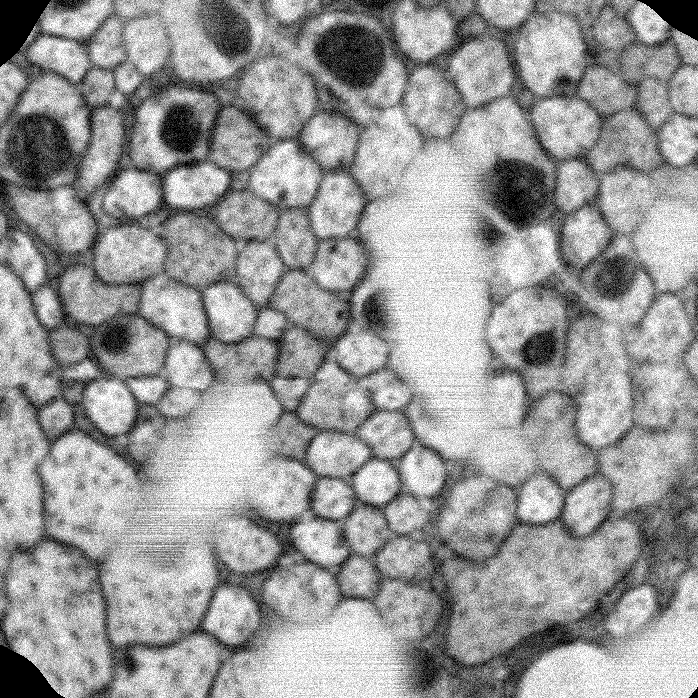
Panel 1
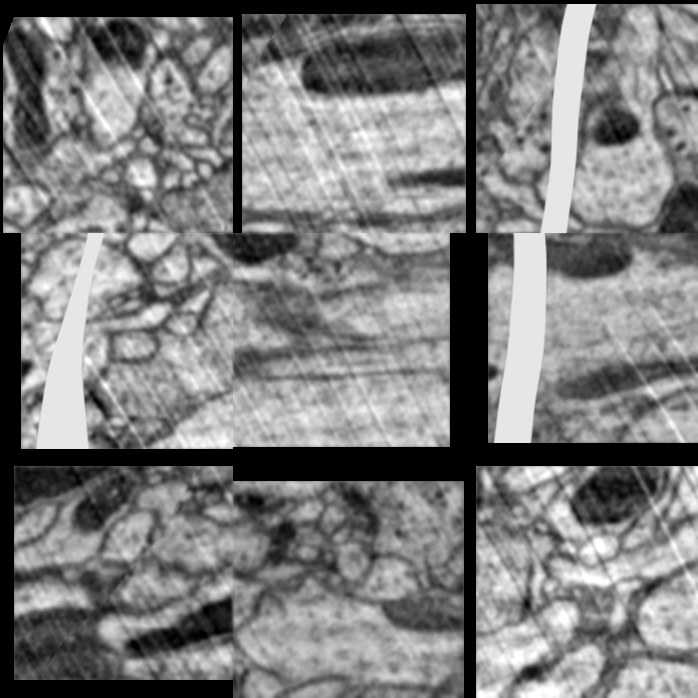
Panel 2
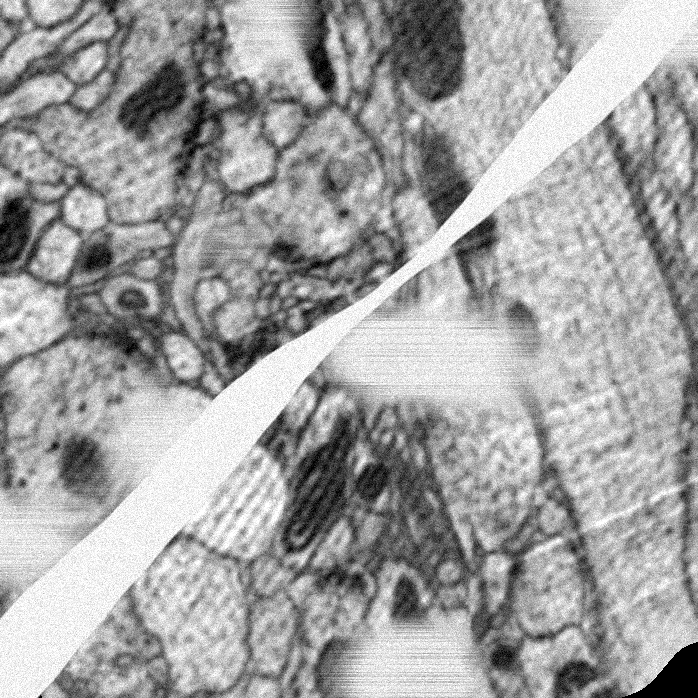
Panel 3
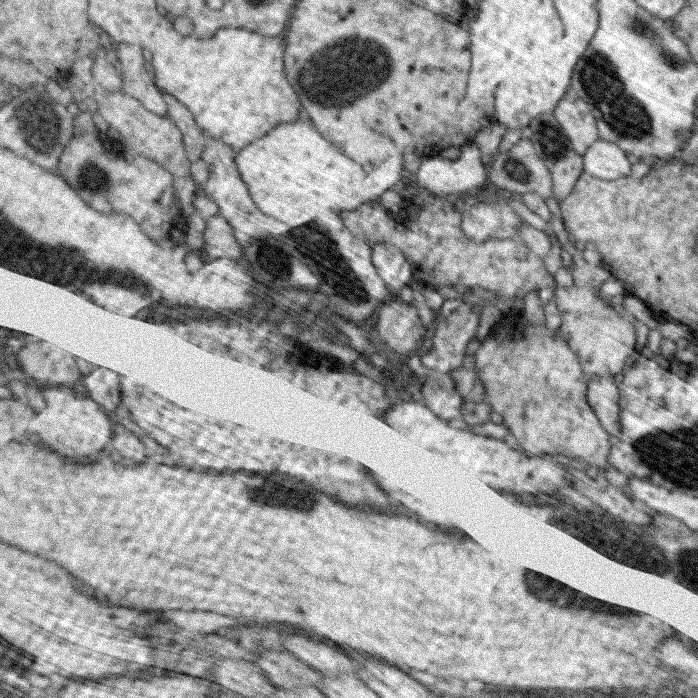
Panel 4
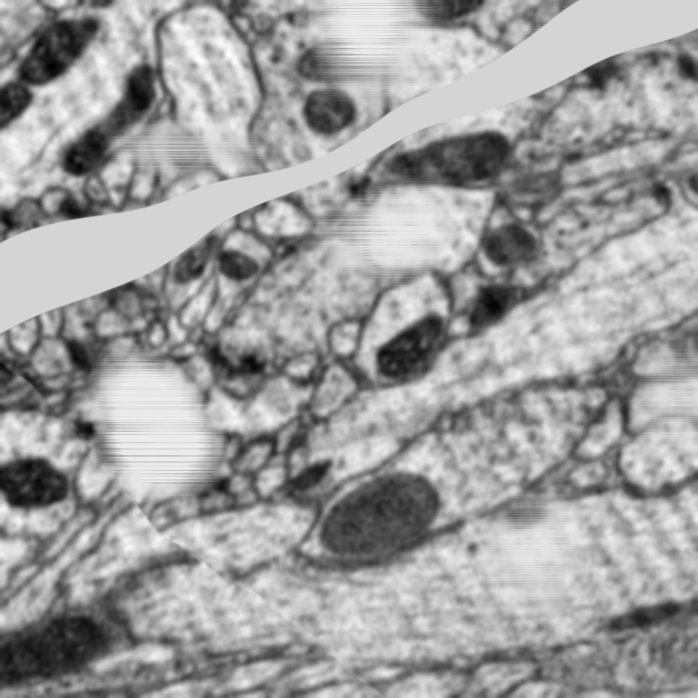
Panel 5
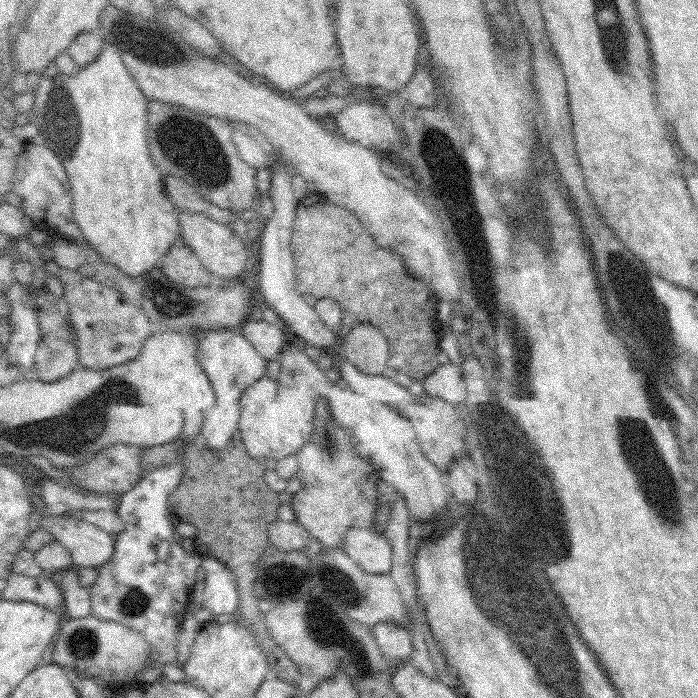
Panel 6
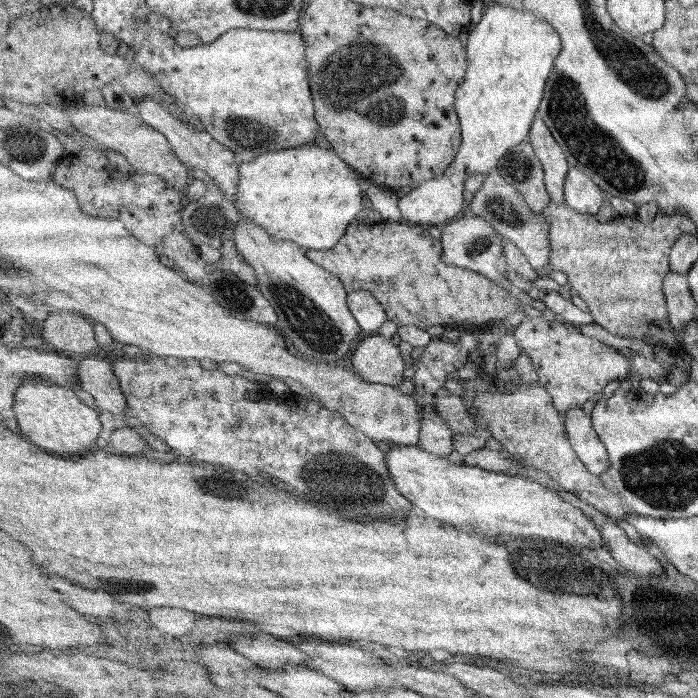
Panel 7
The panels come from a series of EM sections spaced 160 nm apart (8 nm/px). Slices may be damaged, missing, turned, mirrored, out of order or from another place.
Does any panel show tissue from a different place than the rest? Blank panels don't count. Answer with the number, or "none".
1

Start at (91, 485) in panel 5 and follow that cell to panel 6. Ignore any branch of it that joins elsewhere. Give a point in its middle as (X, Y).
(367, 549)

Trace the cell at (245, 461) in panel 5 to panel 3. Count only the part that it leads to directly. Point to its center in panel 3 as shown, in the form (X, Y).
(354, 264)

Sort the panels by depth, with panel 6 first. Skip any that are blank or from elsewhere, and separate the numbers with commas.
6, 2, 3, 4, 7, 5

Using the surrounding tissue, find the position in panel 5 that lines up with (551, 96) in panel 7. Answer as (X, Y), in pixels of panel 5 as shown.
(147, 80)

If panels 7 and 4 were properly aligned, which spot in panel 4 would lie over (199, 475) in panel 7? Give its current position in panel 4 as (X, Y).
(208, 481)

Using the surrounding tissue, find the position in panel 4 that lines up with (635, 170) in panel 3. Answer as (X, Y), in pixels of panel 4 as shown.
(402, 681)

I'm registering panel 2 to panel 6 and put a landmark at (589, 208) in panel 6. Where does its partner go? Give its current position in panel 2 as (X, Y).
(682, 365)

